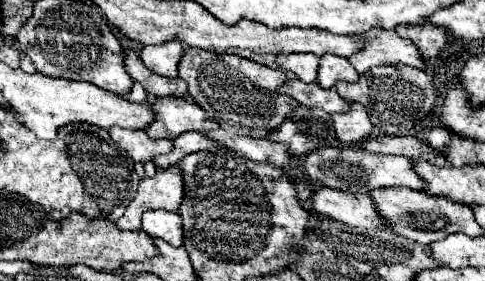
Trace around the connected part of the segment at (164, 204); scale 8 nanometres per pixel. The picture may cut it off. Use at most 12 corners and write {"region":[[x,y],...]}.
{"region":[[179,167],[139,181],[119,229],[141,229],[147,209],[177,211],[183,197]]}

